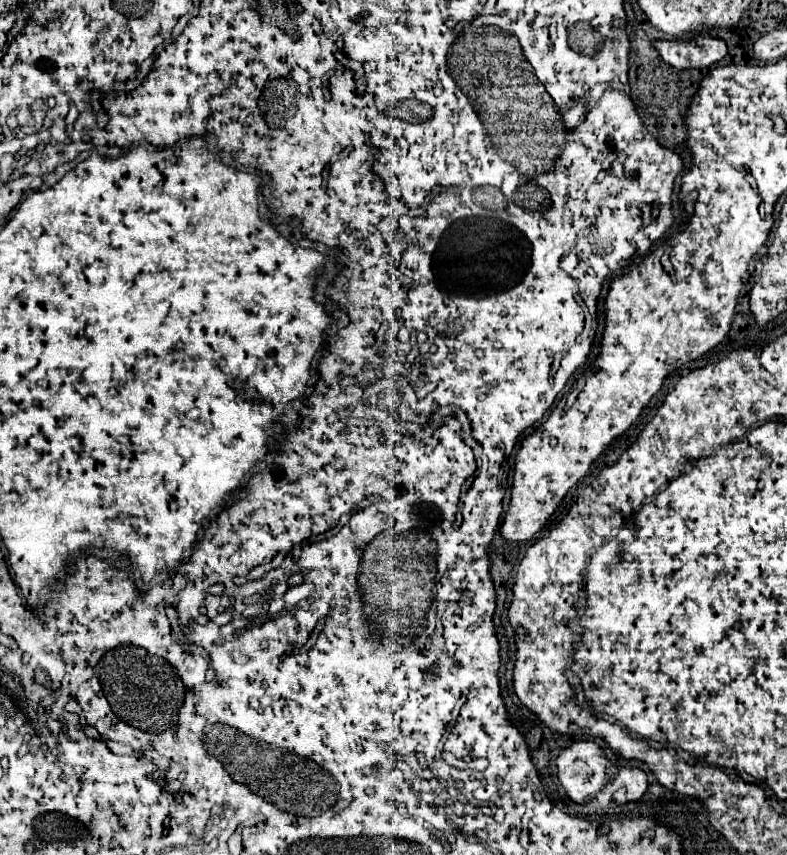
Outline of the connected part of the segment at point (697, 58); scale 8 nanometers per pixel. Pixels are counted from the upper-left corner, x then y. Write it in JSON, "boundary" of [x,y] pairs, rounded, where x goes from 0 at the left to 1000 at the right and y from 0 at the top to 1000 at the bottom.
{"boundary":[[[883,42],[881,47],[837,47],[832,49],[840,68],[860,82],[891,82],[911,75],[924,65],[924,51],[906,42]]]}

